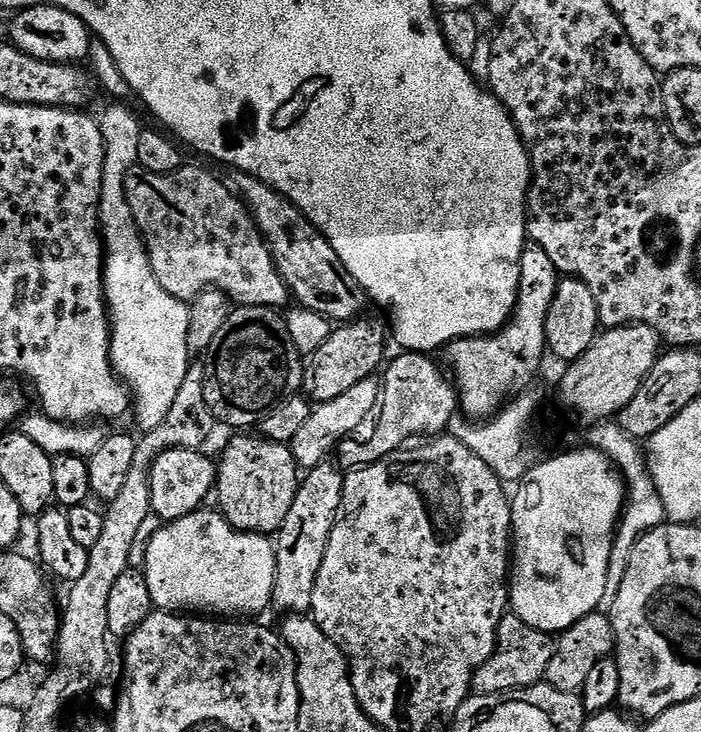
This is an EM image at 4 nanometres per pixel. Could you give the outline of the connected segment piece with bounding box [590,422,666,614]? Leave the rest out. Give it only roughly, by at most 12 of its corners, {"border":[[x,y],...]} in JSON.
{"border":[[601,422],[591,447],[626,481],[599,611],[611,614],[630,554],[665,523],[658,486],[641,445]]}

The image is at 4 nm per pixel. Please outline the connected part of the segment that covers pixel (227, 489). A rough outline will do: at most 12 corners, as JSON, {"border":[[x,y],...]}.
{"border":[[236,434],[214,500],[240,532],[279,532],[302,479],[291,447]]}

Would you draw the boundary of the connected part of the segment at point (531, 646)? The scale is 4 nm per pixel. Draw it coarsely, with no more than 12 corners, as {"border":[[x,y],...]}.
{"border":[[505,614],[494,654],[474,674],[478,695],[547,677],[554,640]]}

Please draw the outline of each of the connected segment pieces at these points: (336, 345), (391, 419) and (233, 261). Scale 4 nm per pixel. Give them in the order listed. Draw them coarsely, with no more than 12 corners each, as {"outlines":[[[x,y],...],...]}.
{"outlines":[[[344,322],[304,360],[302,392],[330,402],[385,363],[385,325]],[[401,351],[382,372],[376,429],[351,470],[435,438],[457,419],[453,377]],[[185,166],[126,174],[154,278],[280,310],[290,293],[243,199]]]}

